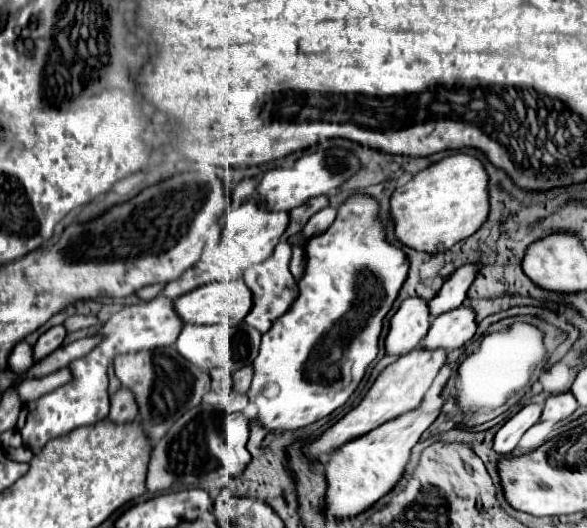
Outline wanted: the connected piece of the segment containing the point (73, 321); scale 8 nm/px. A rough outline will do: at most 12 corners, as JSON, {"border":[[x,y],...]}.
{"border":[[72,315],[64,321],[66,331],[94,325],[86,315]]}

